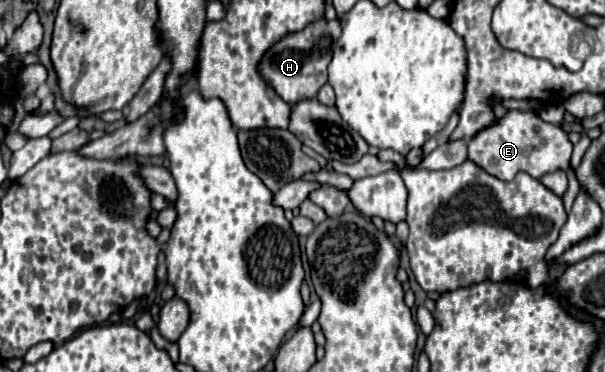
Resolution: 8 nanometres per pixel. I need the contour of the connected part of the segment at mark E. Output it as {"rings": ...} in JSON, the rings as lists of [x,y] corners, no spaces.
{"rings":[[[510,109],[502,119],[496,119],[468,141],[468,159],[502,181],[514,179],[514,175],[520,171],[532,175],[534,179],[540,179],[546,173],[568,171],[570,157],[572,143],[562,127],[542,121],[532,111]]]}

